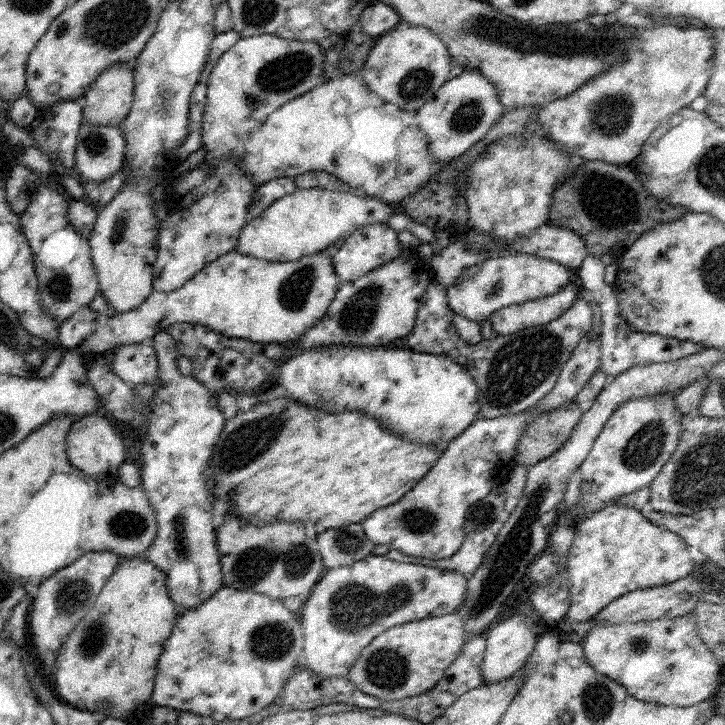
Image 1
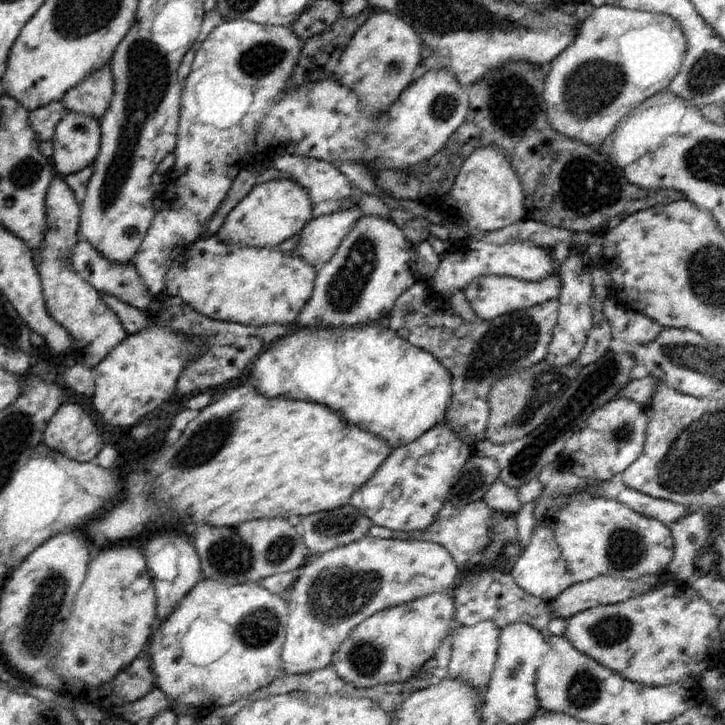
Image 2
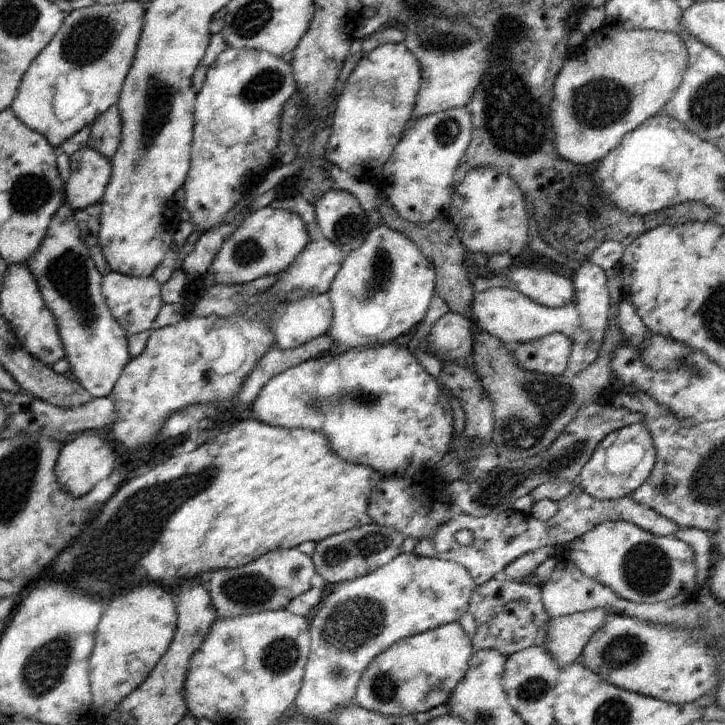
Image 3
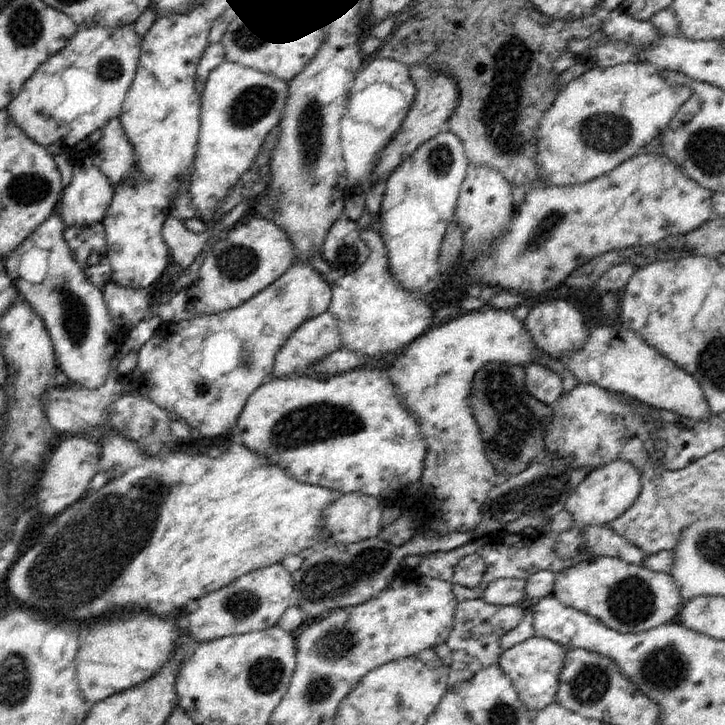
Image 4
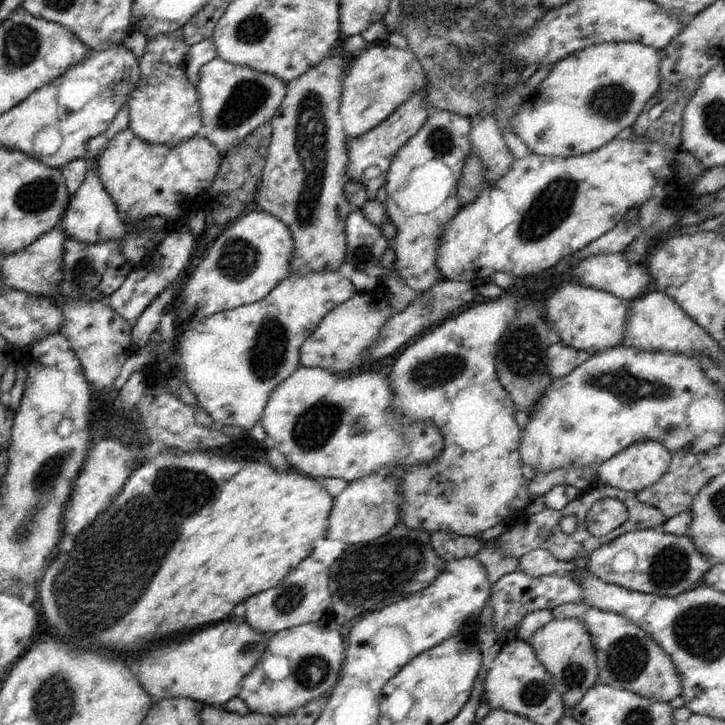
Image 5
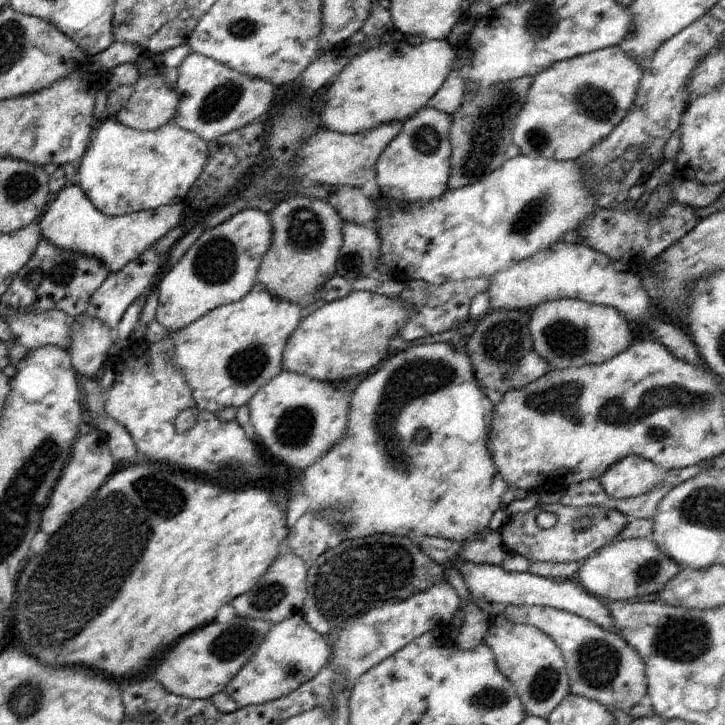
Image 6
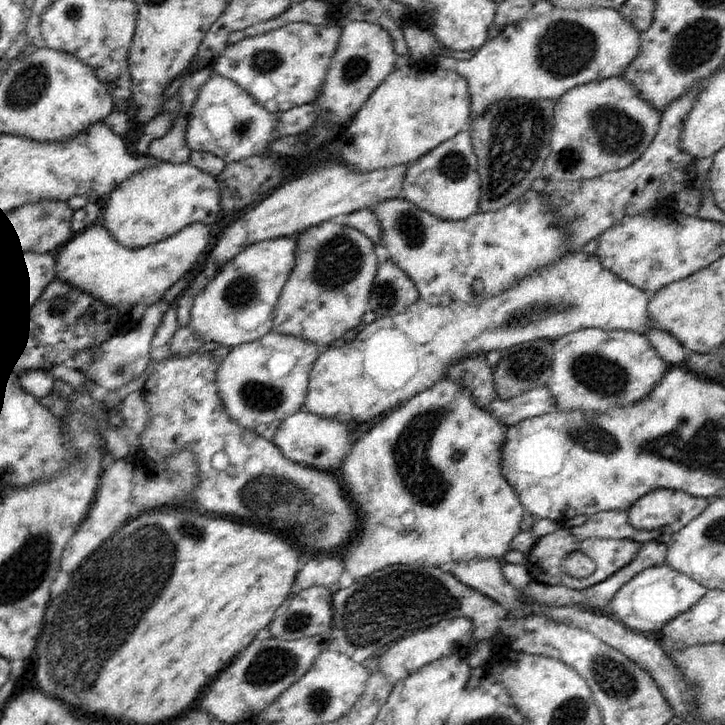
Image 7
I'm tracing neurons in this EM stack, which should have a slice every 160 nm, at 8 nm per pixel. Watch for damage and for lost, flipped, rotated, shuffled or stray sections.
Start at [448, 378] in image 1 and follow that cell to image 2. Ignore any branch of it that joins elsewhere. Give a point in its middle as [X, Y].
[375, 381]

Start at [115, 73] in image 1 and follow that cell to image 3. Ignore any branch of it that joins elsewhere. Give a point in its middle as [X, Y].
[105, 138]

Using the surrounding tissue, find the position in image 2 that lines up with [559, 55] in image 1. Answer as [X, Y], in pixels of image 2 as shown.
[546, 36]

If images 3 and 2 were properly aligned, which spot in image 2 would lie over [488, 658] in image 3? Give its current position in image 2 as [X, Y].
[470, 638]

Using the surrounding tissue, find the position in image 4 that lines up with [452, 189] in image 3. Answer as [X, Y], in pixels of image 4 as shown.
[453, 210]

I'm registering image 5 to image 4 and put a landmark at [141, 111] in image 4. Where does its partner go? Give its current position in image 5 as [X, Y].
[146, 112]

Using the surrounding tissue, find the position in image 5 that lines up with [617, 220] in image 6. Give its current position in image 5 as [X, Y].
[630, 216]

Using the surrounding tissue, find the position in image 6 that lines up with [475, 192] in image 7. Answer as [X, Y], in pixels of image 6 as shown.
[447, 166]

